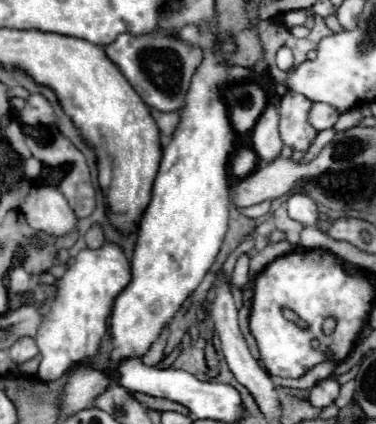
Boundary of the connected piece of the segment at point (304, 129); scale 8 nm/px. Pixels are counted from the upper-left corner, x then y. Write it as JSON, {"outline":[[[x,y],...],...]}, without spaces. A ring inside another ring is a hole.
{"outline":[[[286,93],[282,97],[282,103],[280,103],[280,137],[284,141],[286,147],[290,147],[292,151],[308,151],[308,147],[312,145],[312,141],[316,139],[318,131],[310,125],[308,121],[308,113],[310,113],[310,107],[312,107],[312,101],[306,99],[304,95],[298,95],[298,93]]]}

